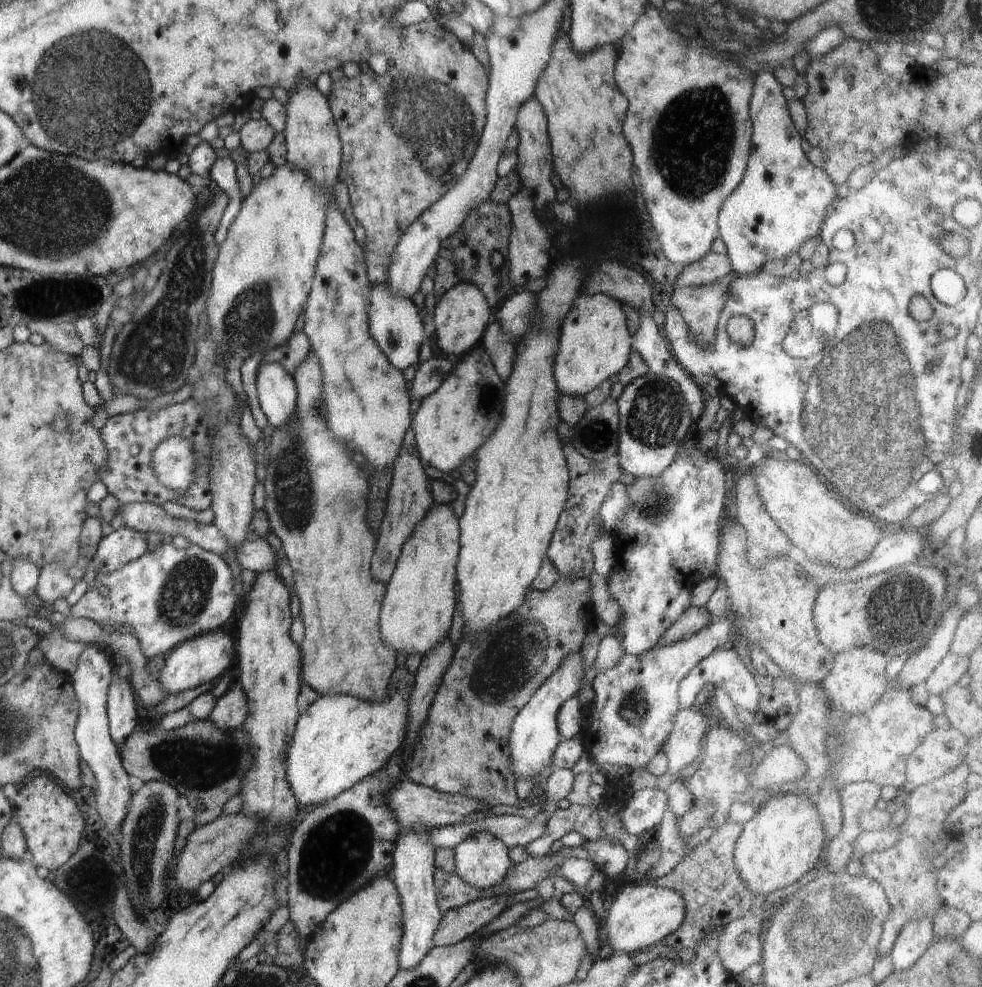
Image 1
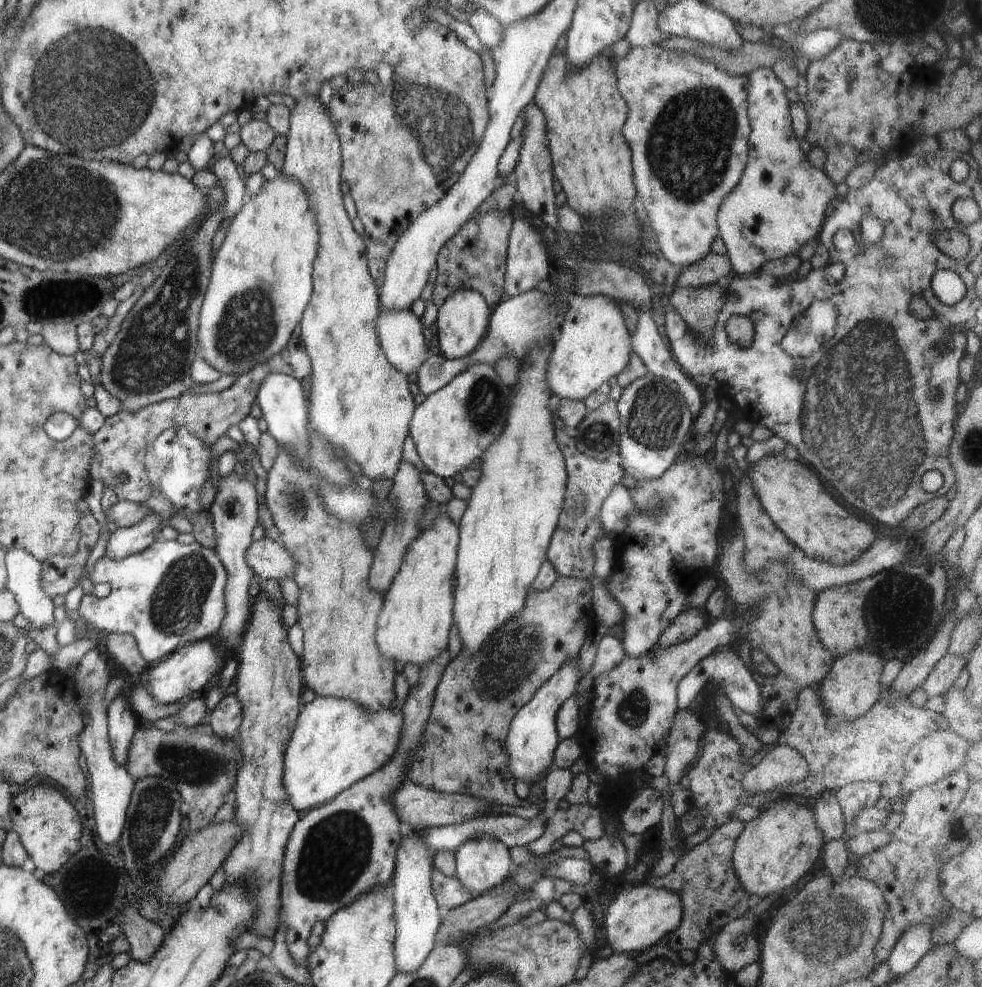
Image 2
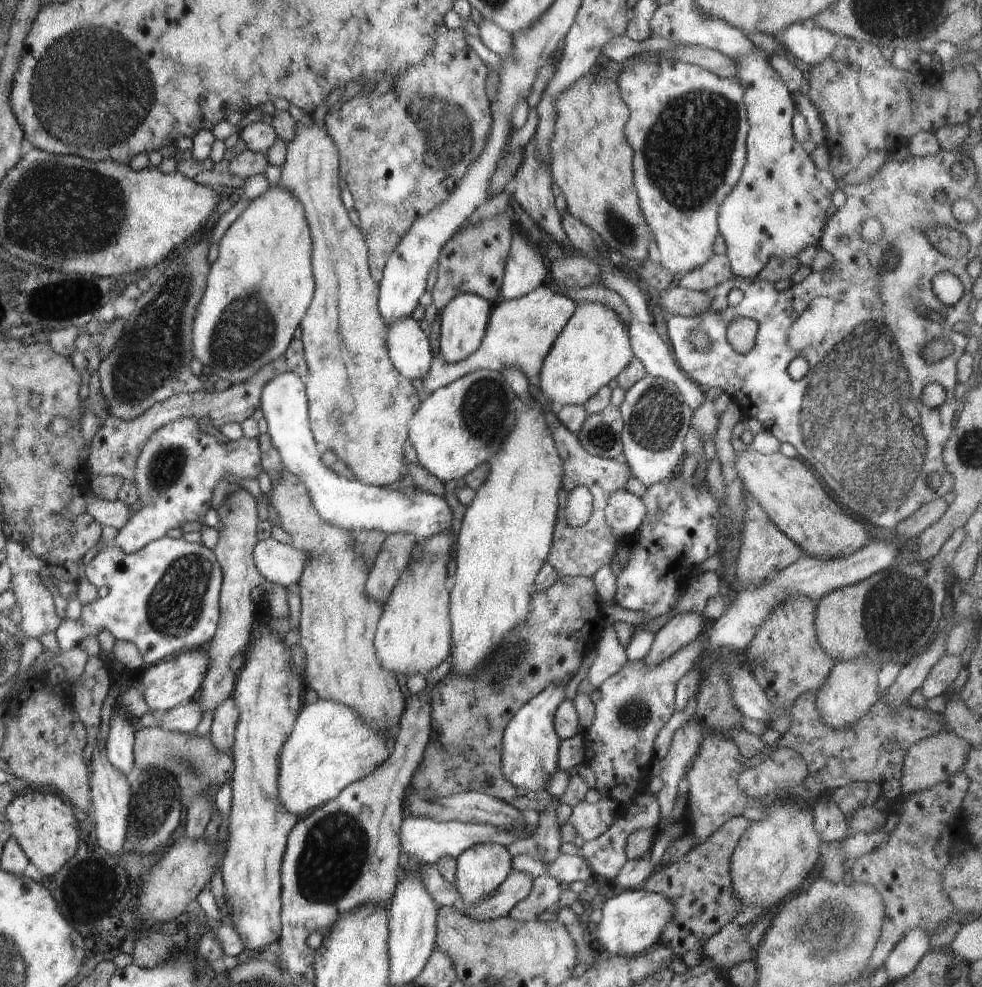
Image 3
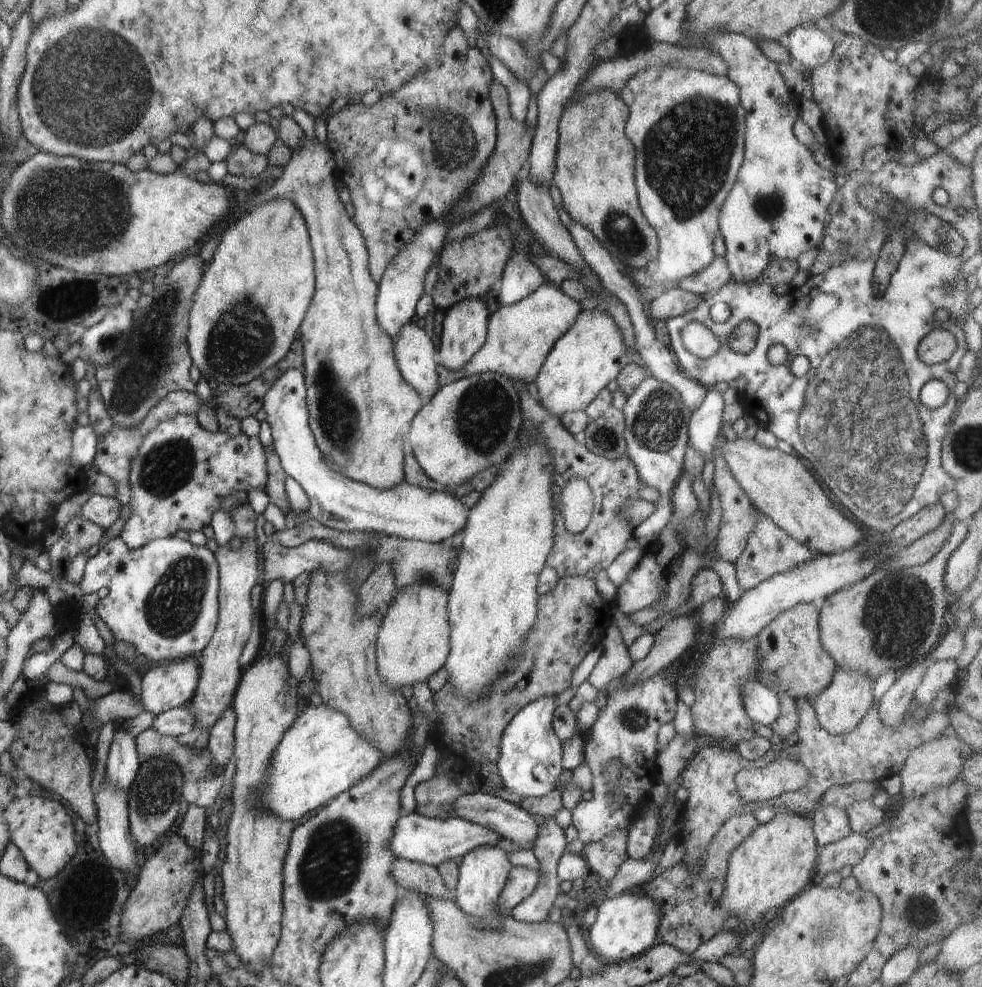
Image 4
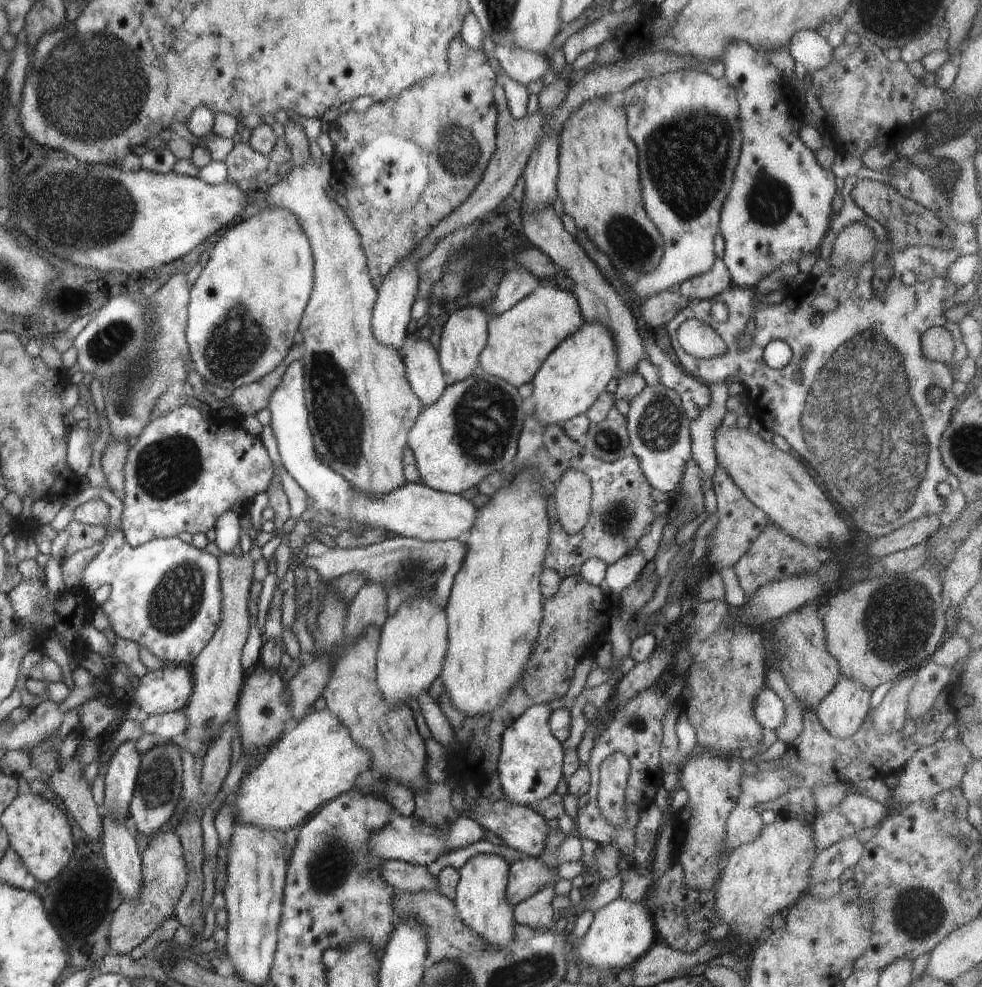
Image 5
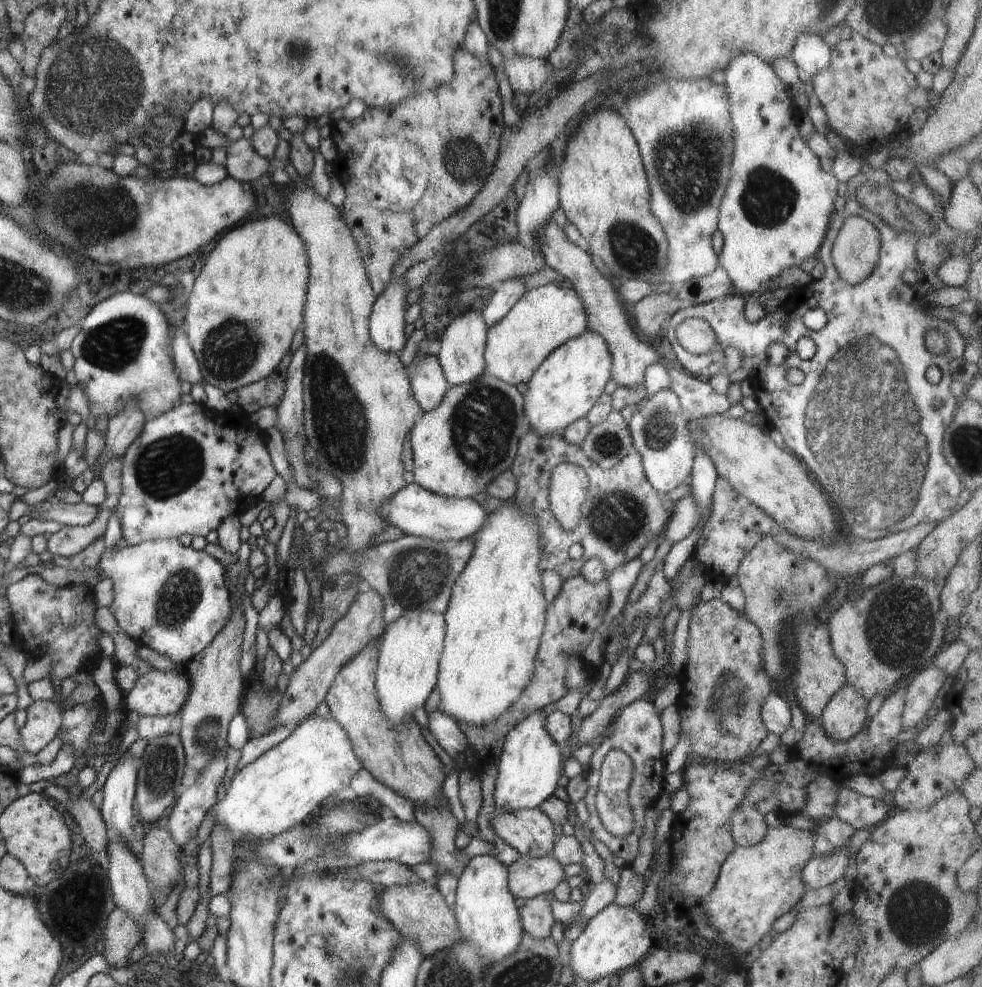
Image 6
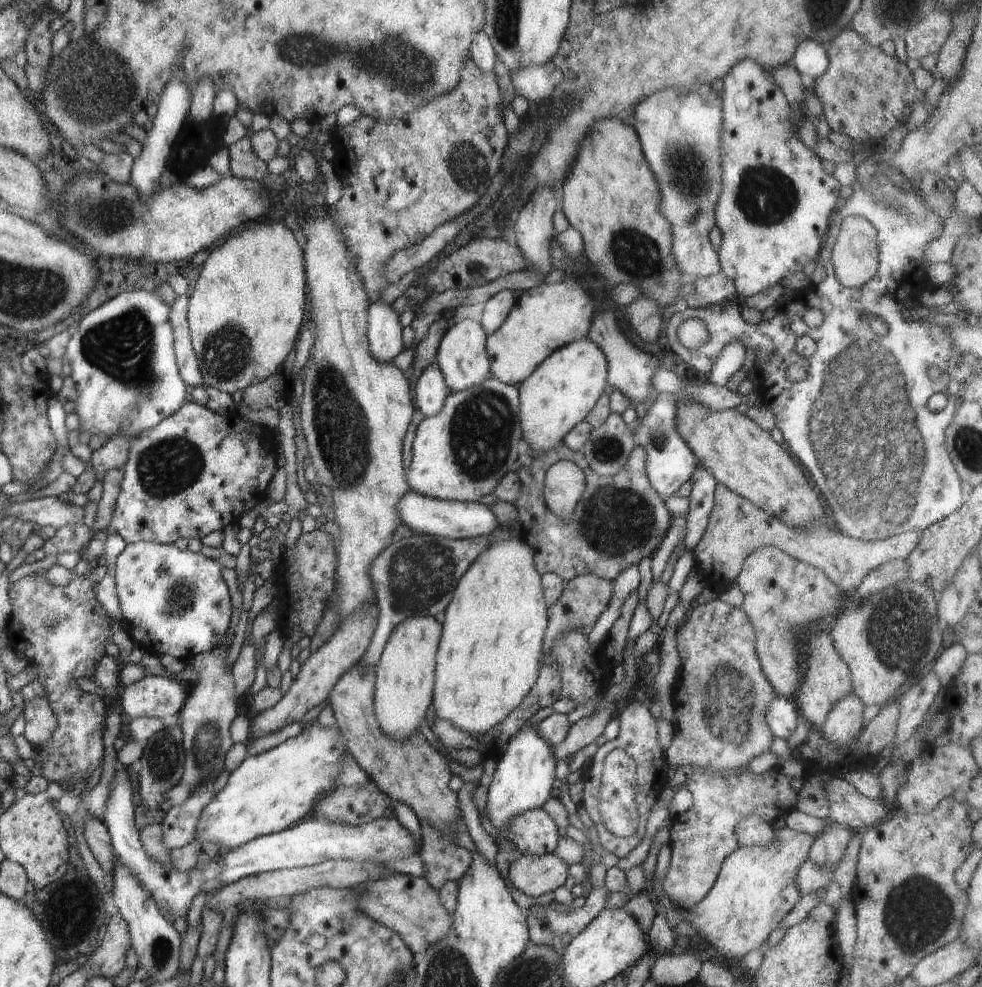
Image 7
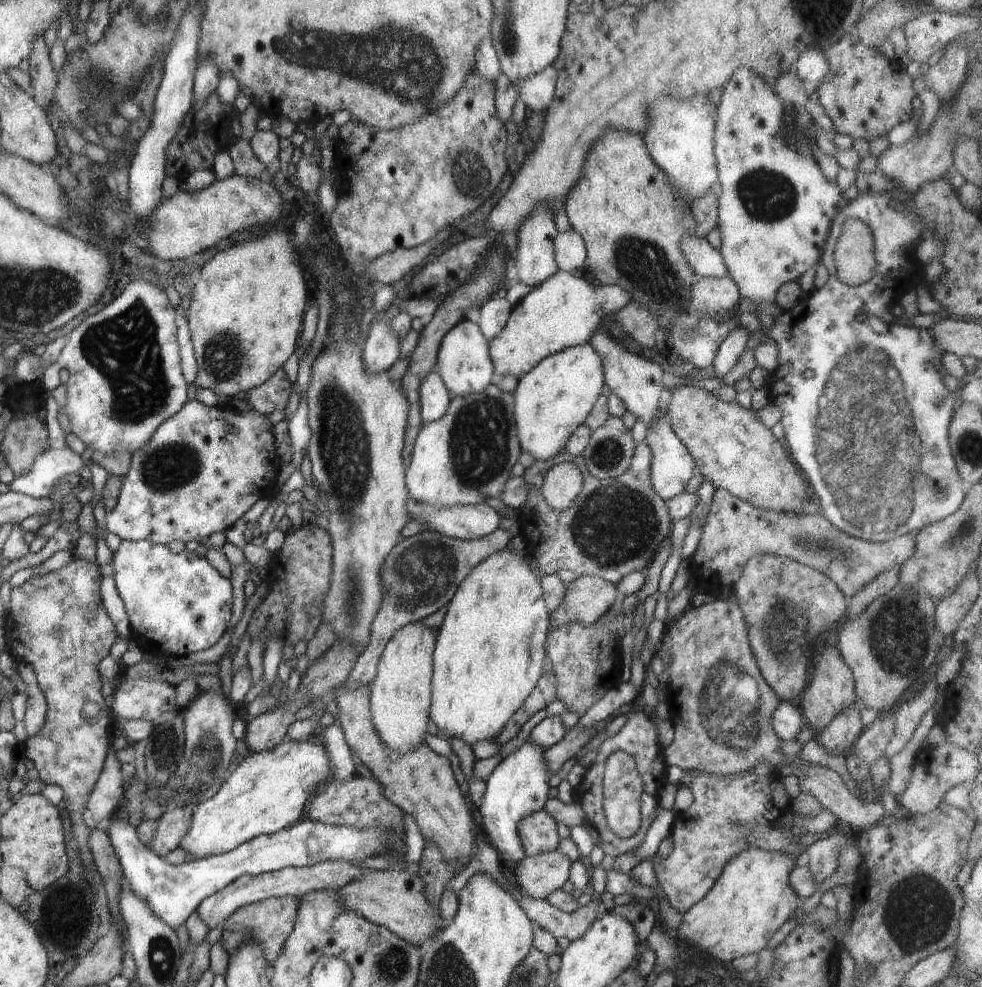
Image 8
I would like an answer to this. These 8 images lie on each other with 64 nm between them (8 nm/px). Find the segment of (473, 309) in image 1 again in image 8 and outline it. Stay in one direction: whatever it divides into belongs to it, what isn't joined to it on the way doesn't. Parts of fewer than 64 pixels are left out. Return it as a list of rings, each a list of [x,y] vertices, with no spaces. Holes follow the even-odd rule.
[[[464,319],[446,334],[438,351],[436,371],[449,390],[451,398],[482,394],[490,386],[490,382],[495,380],[494,365],[490,358],[488,340],[478,324]]]

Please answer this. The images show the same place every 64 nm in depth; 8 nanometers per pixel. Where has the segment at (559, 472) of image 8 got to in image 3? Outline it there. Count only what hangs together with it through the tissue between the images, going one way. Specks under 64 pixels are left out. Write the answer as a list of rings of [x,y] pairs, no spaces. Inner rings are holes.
[[[574,485],[566,488],[562,503],[569,527],[582,527],[589,522],[593,510],[593,497],[586,486]]]

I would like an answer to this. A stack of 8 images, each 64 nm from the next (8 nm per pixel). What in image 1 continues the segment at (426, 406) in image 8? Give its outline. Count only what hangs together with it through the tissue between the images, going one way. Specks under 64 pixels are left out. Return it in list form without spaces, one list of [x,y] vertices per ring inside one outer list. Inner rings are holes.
[[[386,285],[373,286],[370,304],[370,331],[386,359],[398,371],[420,364],[420,351],[425,337],[423,312],[408,298],[391,294]]]

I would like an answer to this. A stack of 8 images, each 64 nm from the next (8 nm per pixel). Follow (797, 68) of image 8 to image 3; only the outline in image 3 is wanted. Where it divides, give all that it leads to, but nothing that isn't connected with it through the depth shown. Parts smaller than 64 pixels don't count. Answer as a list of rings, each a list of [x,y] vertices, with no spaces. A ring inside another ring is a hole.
[[[809,19],[792,24],[778,38],[791,59],[798,58],[810,67],[824,63],[831,56],[837,35]]]

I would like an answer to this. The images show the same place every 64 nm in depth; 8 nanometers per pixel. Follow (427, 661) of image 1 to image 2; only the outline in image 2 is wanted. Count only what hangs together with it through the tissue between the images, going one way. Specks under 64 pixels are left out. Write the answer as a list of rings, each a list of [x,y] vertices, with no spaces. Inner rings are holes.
[[[449,650],[443,651],[426,667],[420,667],[419,682],[411,688],[403,707],[403,724],[399,736],[399,746],[391,760],[367,778],[343,790],[334,800],[328,801],[301,814],[290,832],[283,856],[281,872],[281,897],[286,938],[290,942],[292,958],[306,966],[308,952],[307,939],[316,922],[326,922],[342,906],[355,902],[361,895],[370,893],[378,885],[388,885],[394,875],[396,856],[404,838],[404,826],[397,814],[394,798],[399,788],[408,780],[407,771],[421,748],[426,726],[429,722],[436,688],[449,660]]]

